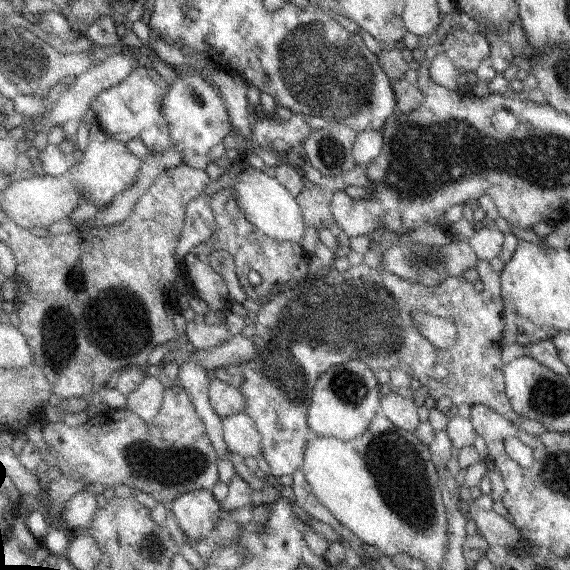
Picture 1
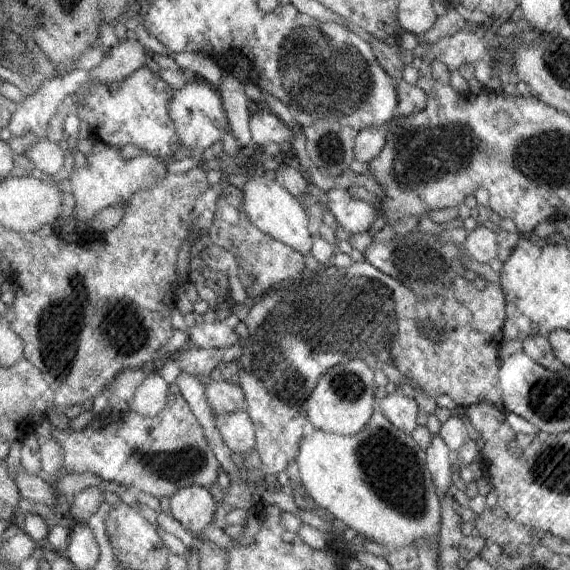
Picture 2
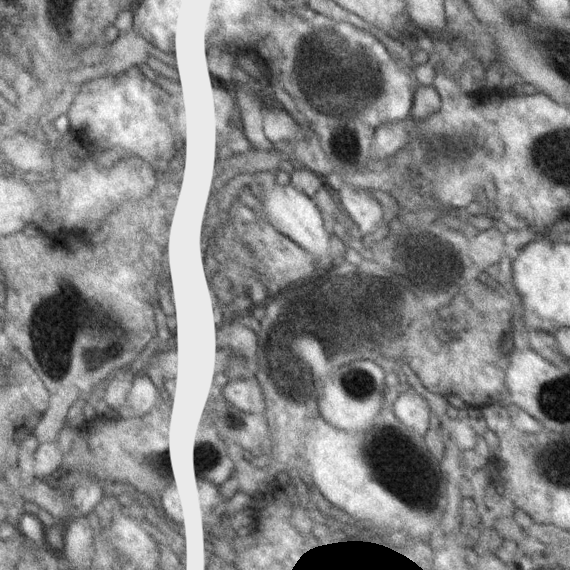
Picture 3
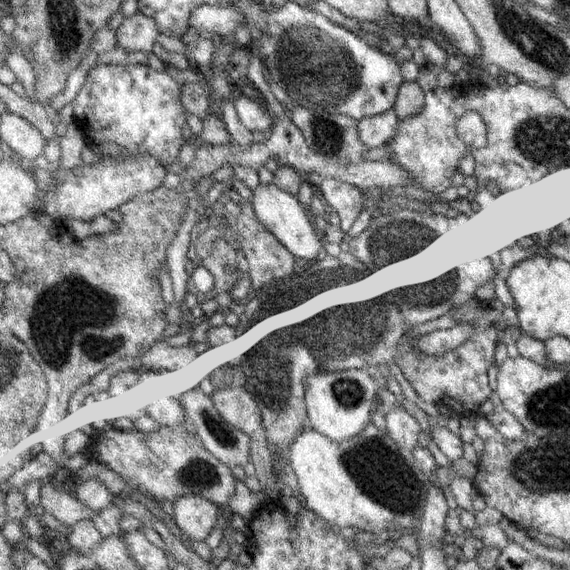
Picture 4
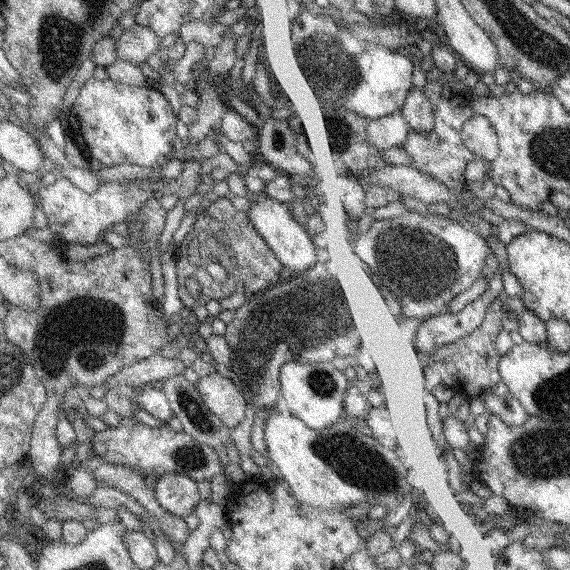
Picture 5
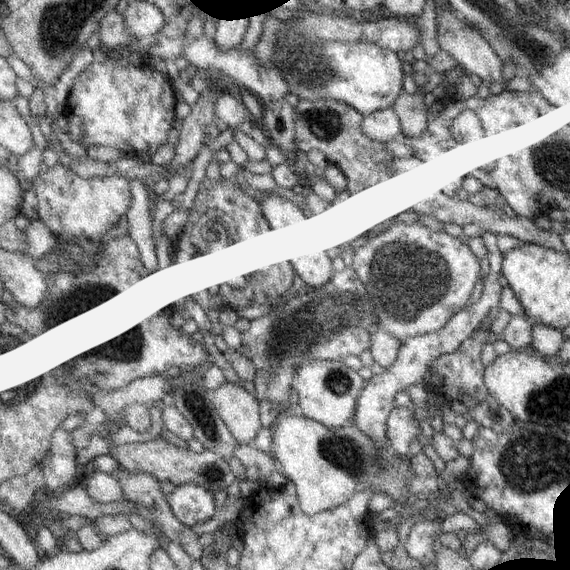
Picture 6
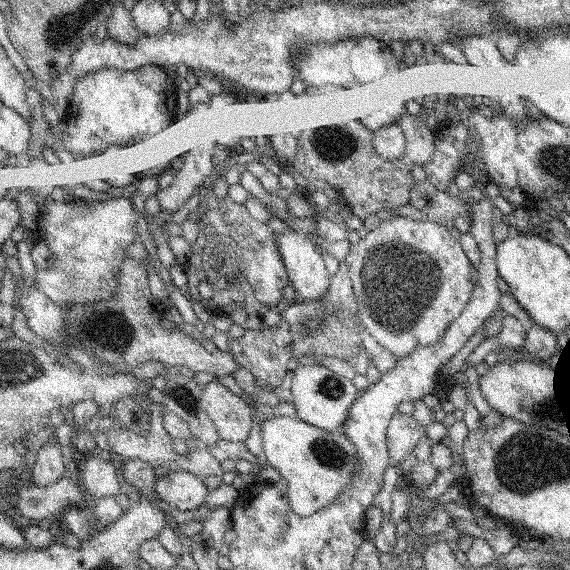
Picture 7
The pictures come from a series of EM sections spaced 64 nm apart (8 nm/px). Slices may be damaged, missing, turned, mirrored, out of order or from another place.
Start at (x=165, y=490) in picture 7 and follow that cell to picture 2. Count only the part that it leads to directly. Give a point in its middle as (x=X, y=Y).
(x=193, y=507)

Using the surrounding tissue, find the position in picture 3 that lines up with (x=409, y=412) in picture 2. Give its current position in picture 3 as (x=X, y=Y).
(x=422, y=412)

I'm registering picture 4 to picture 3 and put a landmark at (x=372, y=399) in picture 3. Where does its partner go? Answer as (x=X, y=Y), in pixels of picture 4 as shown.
(x=364, y=411)

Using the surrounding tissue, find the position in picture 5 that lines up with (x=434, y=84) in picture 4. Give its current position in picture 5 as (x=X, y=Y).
(x=444, y=88)

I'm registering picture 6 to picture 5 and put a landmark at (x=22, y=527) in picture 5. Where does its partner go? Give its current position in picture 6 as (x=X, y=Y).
(x=39, y=536)

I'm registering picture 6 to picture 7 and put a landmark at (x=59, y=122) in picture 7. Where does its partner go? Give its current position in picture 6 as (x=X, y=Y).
(x=53, y=117)

